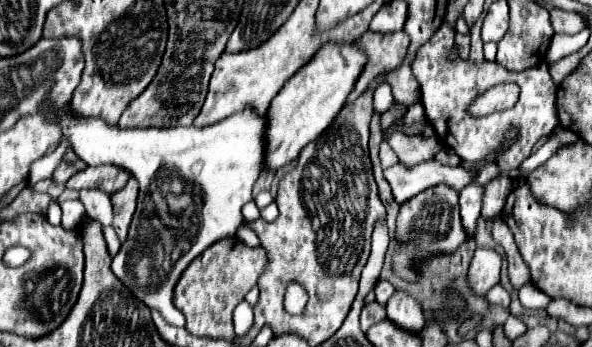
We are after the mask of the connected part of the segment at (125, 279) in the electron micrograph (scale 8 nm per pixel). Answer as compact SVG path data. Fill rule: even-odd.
M69 107L61 109L59 117L61 117L61 127L63 127L63 137L71 141L71 149L77 153L77 157L81 157L87 165L105 165L105 163L119 165L131 171L131 175L139 181L141 203L137 203L127 239L121 245L119 253L113 257L111 269L119 277L119 281L141 303L145 303L149 309L157 309L167 323L175 327L183 327L185 317L173 305L173 289L193 259L197 259L215 241L233 237L237 227L243 223L241 207L253 199L251 197L253 183L263 171L265 117L259 117L255 115L255 111L247 109L215 125L201 127L201 129L199 127L119 129L117 125L107 125L103 119L75 119ZM157 173L173 173L183 185L181 195L169 195L163 199L161 191L151 191L151 189L161 189L157 187Z

